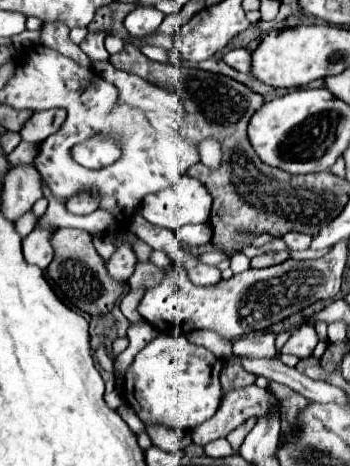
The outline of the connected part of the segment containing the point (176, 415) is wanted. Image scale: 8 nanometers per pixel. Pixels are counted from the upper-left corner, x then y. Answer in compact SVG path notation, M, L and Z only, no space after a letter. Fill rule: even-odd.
M159 335L143 347L125 375L123 397L143 423L161 423L177 431L193 429L215 415L221 401L219 375L225 361L181 335Z

